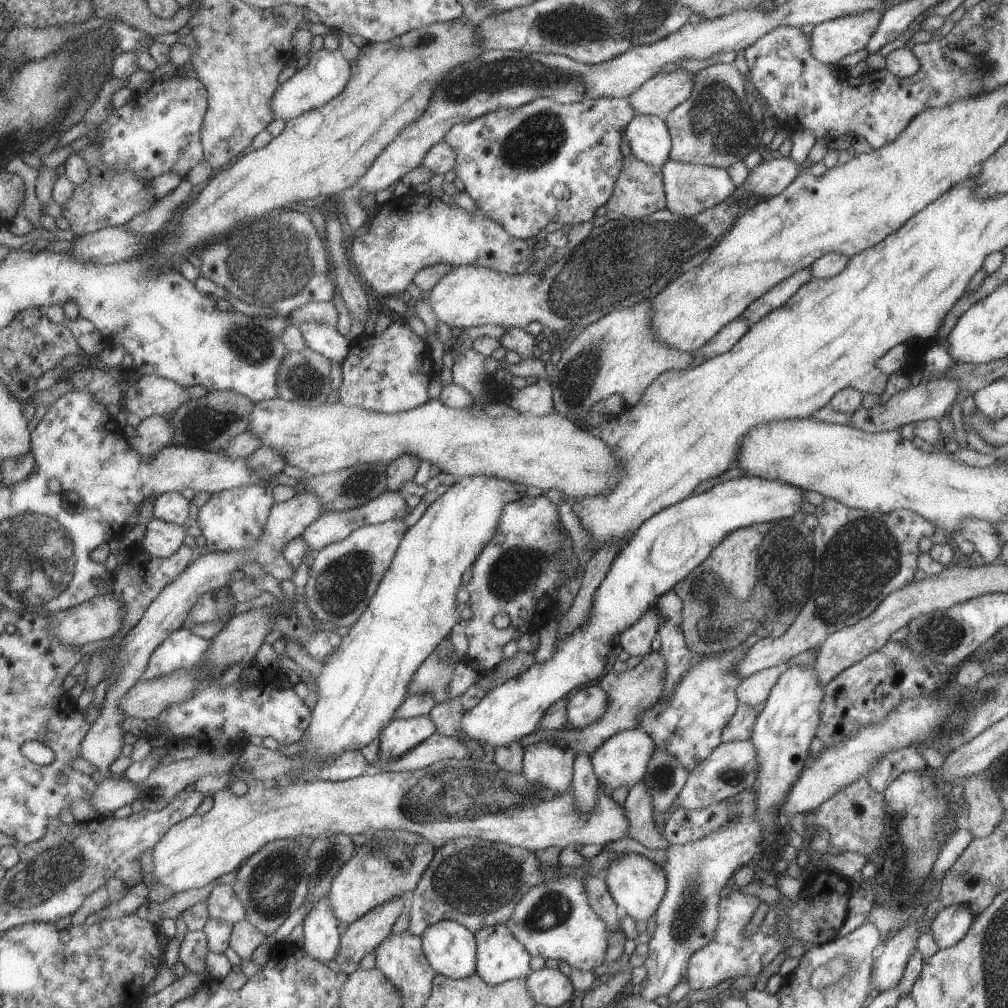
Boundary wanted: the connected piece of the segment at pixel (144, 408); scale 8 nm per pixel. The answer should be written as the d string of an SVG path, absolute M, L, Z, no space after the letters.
M155 375L141 376L135 386L124 388L122 397L125 400L126 412L134 412L140 420L151 415L171 414L182 402L189 400L186 389L180 384Z

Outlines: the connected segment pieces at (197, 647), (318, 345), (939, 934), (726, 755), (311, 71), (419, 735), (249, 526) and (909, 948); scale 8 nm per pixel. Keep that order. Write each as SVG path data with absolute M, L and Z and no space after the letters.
M181 627L171 631L149 655L140 679L152 679L179 669L200 667L200 660L204 659L208 644L207 639L195 636Z
M304 322L297 326L307 347L326 356L330 362L338 362L347 356L350 338L344 338L334 326L327 323Z
M949 905L934 916L928 931L939 949L953 946L967 932L975 917L966 905Z
M749 740L719 743L707 758L704 758L688 772L685 784L676 796L676 804L693 810L702 809L711 803L725 801L739 791L745 790L754 784L758 769L758 758L754 751L754 744Z
M322 47L308 59L309 62L306 66L295 71L293 76L281 83L272 94L272 99L269 99L268 107L272 112L273 120L284 120L286 123L302 112L319 108L337 96L337 93L341 92L344 87L346 79L350 75L350 62L343 58L339 49L335 52L329 52Z
M427 715L391 720L377 735L377 758L379 761L395 760L433 733L435 727Z
M255 485L240 486L211 493L210 498L198 508L195 522L210 551L230 551L247 548L261 536L273 500L271 488Z
M920 920L899 929L892 938L884 940L878 950L872 964L871 986L879 993L896 987L901 980L909 953L915 950L915 943L919 936L917 923Z

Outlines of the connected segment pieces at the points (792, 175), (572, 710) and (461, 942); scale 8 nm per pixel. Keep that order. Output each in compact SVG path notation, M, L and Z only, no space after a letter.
M789 156L761 161L748 172L745 182L736 192L741 194L739 197L743 202L749 200L750 204L759 198L772 197L796 178L799 166L800 164Z
M599 685L577 689L567 702L566 722L577 729L594 723L606 712L606 692Z
M439 921L420 934L423 956L436 972L462 979L476 970L476 940L473 933L455 921Z

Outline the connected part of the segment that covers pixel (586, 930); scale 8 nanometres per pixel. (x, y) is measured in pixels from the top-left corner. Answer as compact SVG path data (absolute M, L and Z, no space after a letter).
M553 876L543 884L528 888L504 923L531 957L562 960L571 969L590 972L593 966L603 963L608 945L608 930L602 918L588 905L584 880L572 876Z

